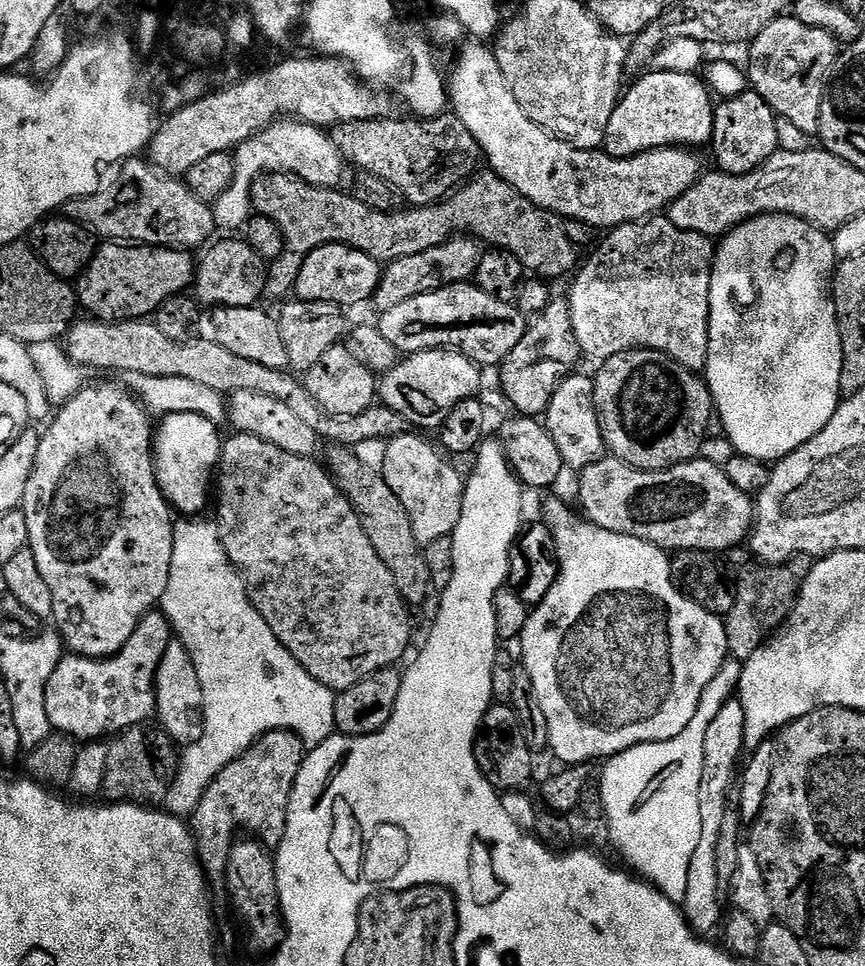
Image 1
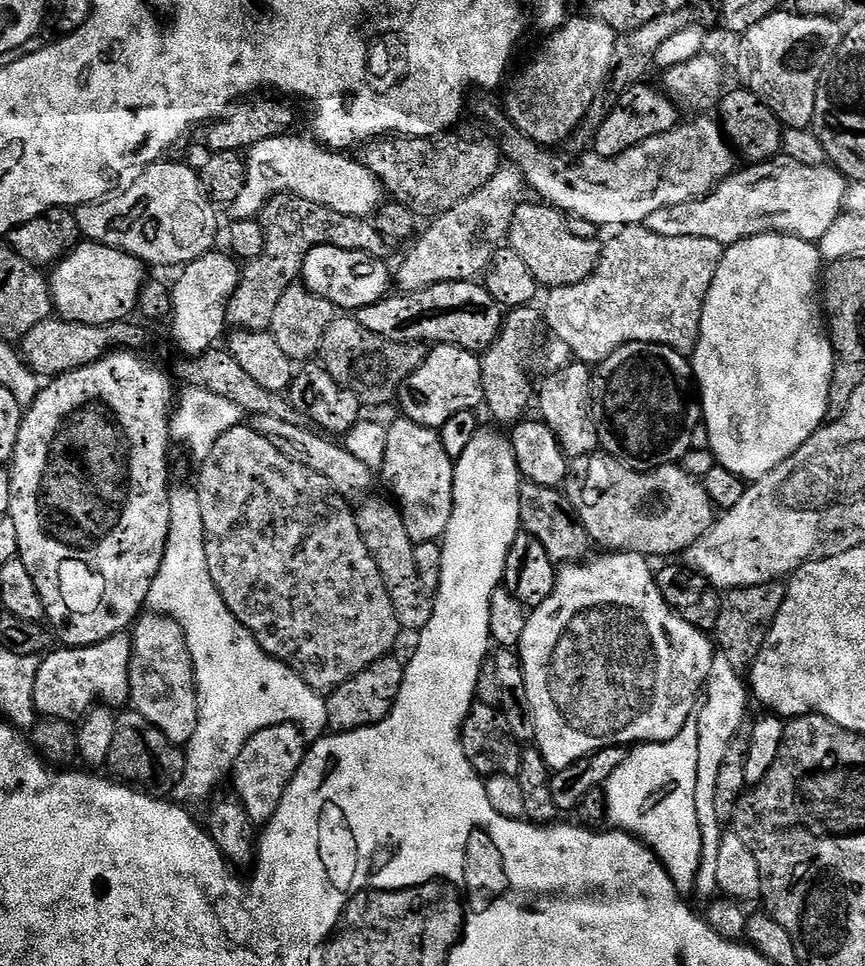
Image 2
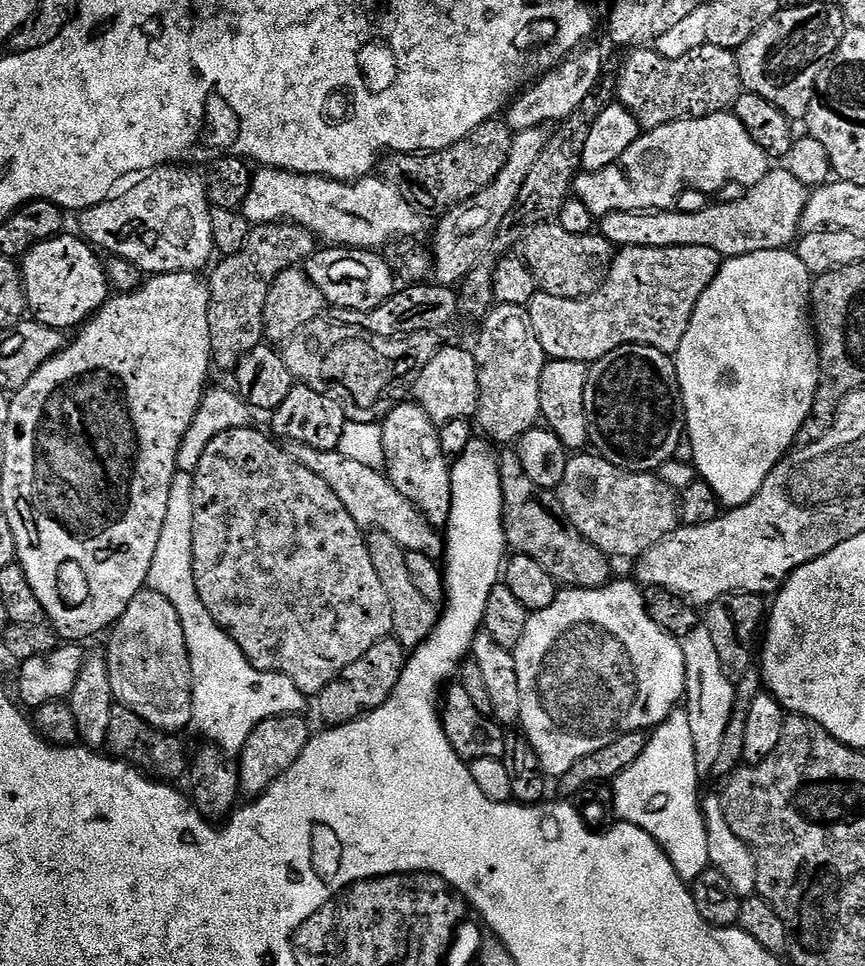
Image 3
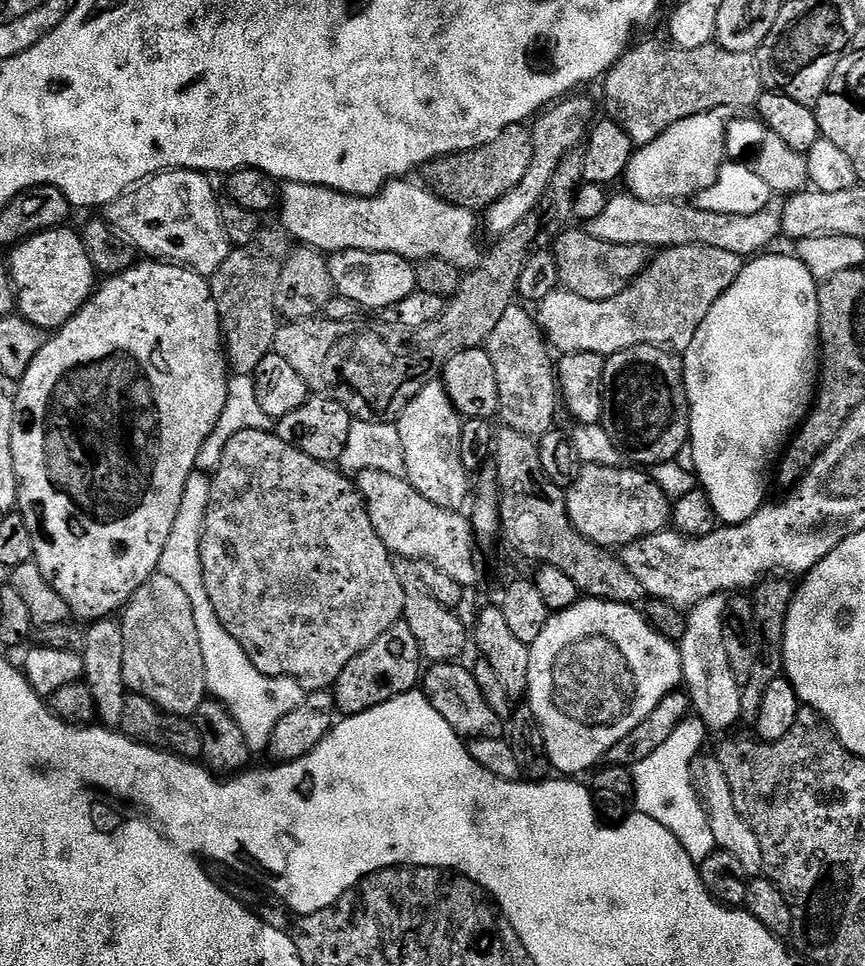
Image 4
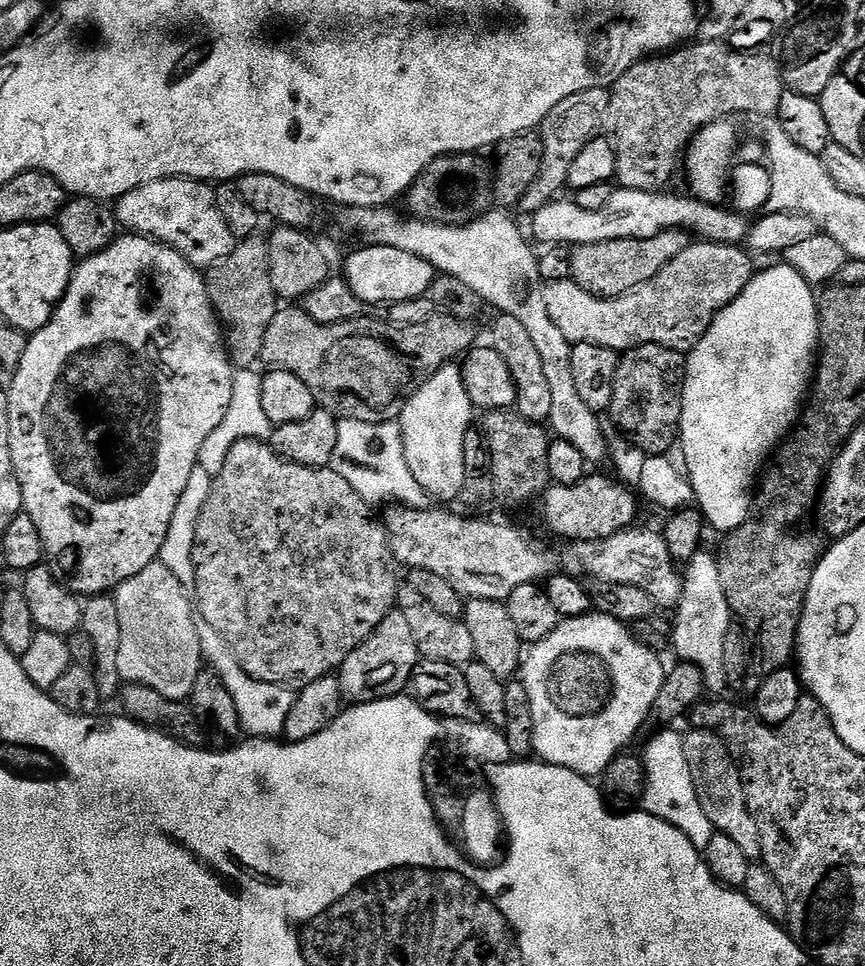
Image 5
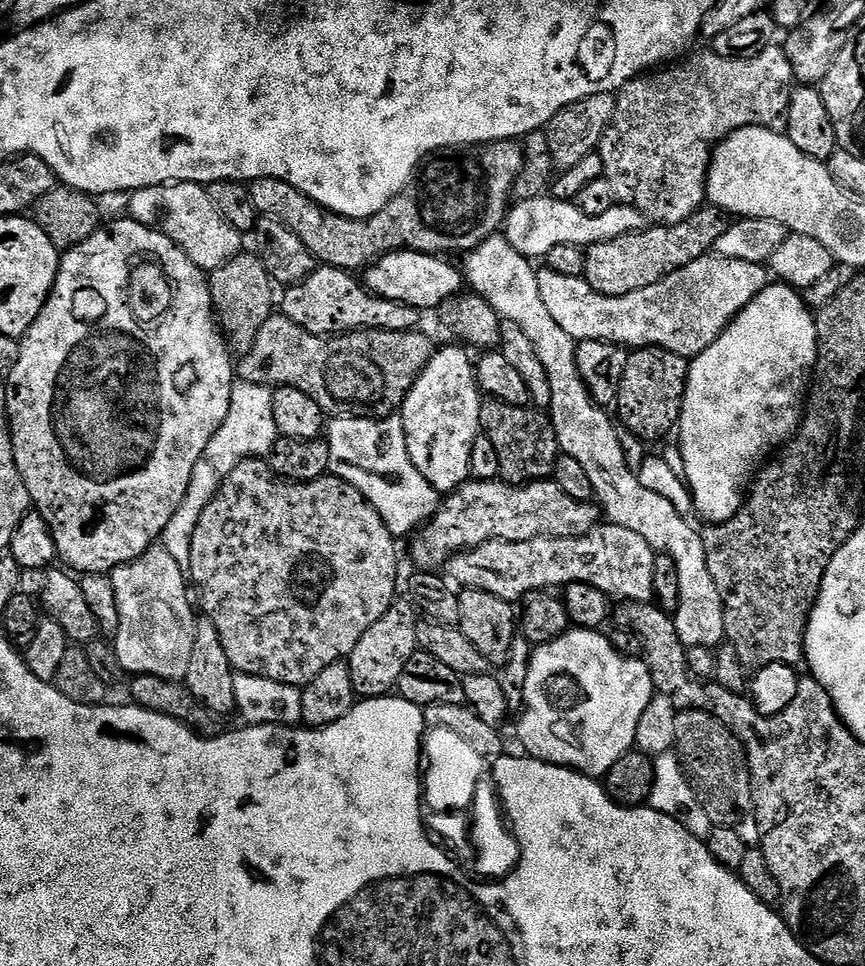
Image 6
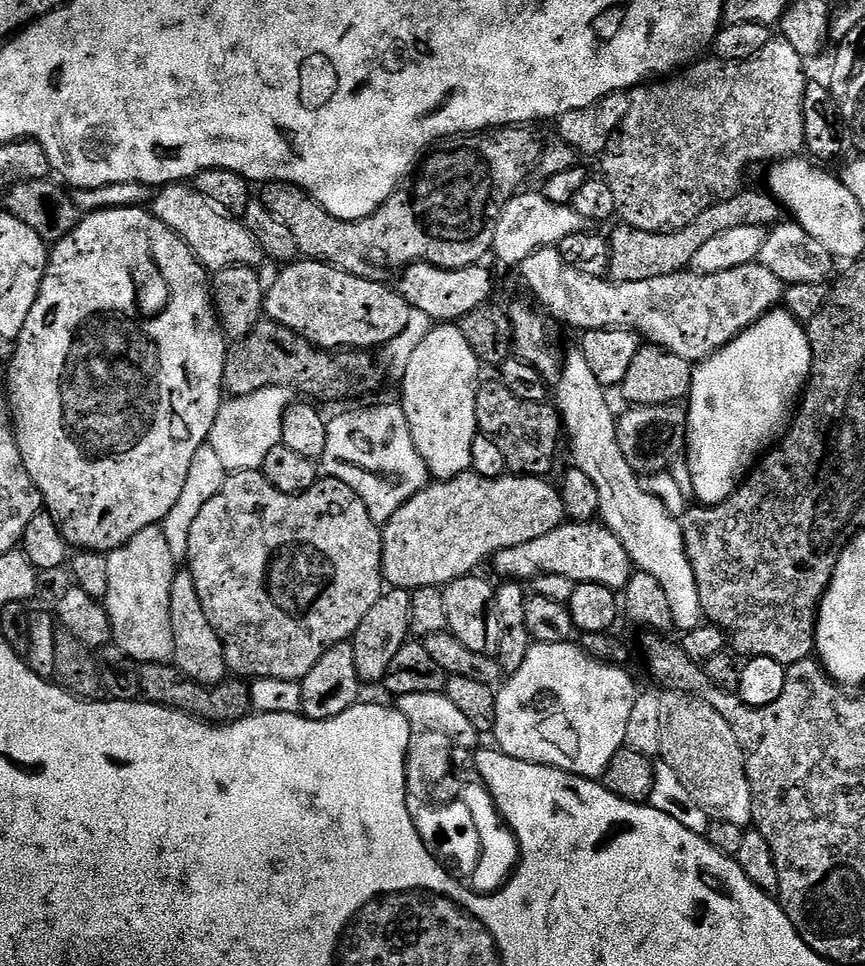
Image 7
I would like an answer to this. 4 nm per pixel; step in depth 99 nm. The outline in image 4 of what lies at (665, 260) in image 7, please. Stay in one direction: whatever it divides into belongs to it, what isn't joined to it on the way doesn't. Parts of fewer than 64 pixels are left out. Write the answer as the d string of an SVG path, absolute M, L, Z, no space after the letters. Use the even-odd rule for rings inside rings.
M565 230L554 241L554 255L558 266L559 287L573 292L578 298L602 302L622 294L650 263L649 249L640 244L619 244L596 238L587 230Z

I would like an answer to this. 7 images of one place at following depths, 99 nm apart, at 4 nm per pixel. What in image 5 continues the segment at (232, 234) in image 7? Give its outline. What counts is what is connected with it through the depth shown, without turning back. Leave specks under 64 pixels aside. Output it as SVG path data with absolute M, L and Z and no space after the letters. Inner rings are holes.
M175 176L138 186L115 201L114 213L121 229L138 236L149 236L182 254L194 267L207 270L232 253L237 240L226 226L216 201L216 190L203 180Z

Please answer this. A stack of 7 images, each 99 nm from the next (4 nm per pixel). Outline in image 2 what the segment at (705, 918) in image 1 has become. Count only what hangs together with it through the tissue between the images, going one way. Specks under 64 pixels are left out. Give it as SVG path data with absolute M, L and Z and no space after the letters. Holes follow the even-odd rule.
M718 653L713 655L710 674L704 687L704 697L696 714L696 725L698 726L698 775L697 785L695 787L695 809L698 813L699 830L702 831L702 858L699 859L698 874L695 876L697 897L713 899L718 889L718 857L720 855L720 846L724 835L723 825L715 813L715 791L718 786L719 767L722 766L723 759L726 758L727 747L730 746L731 739L737 734L742 722L748 718L748 700L750 704L750 690L743 678L743 675L731 666L726 656Z

